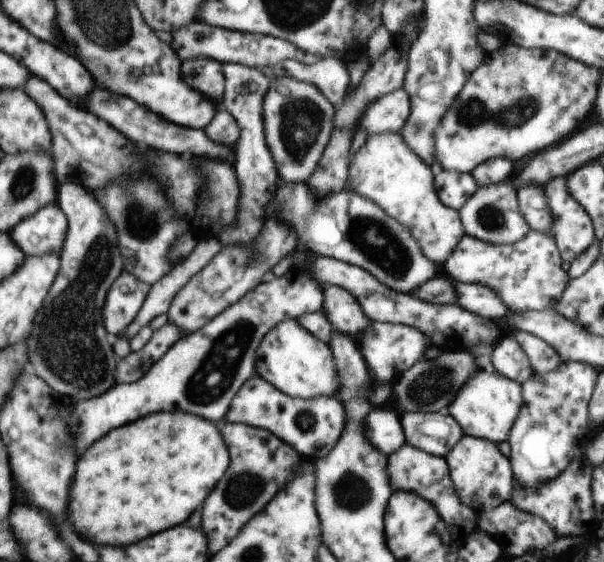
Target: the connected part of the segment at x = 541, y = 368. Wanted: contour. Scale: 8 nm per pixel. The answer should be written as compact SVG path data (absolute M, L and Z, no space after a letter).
M514 331L510 335L514 336L514 339L520 343L526 352L534 372L550 373L550 371L558 369L558 365L562 365L562 359L560 359L560 355L556 355L554 347L550 347L546 341L538 336L525 331Z

